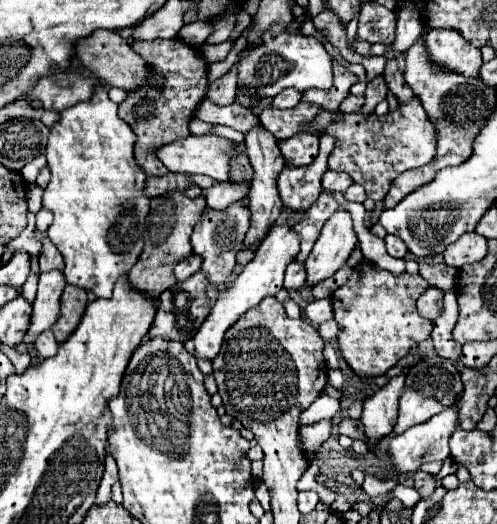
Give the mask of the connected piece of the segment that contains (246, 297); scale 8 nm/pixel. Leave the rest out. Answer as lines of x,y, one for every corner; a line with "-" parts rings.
296,213
288,223
284,225
276,225
270,229
270,233
264,237
264,241
260,243
260,247
256,249
256,255
254,259
242,269
242,273
232,281
232,285
228,289
222,289
218,293
218,299
216,303
212,305
208,317
204,319
202,327
198,329
198,333
188,339
184,345
186,349
196,357
196,359
208,359
212,361
220,347
222,347
222,339
224,339
224,333
230,329
232,323
236,323
248,309
256,307
264,297
270,297
270,295
276,295
280,289
282,289
282,281
284,281
284,271
286,271
286,265
294,261
296,253
300,251
300,239
294,231
290,231
290,227
294,223
298,223
304,215
302,213

